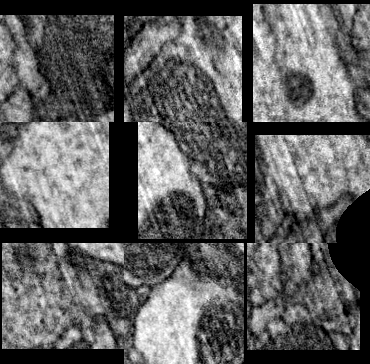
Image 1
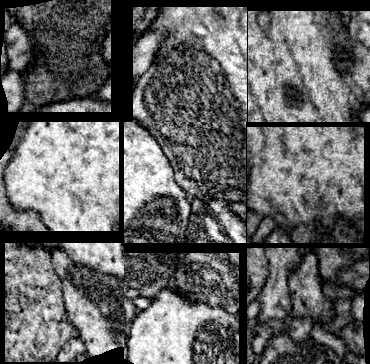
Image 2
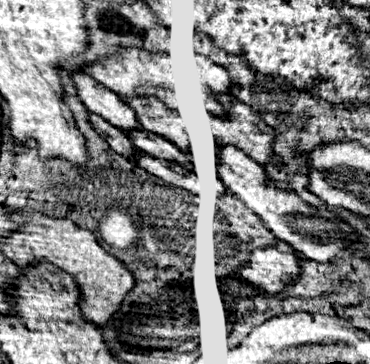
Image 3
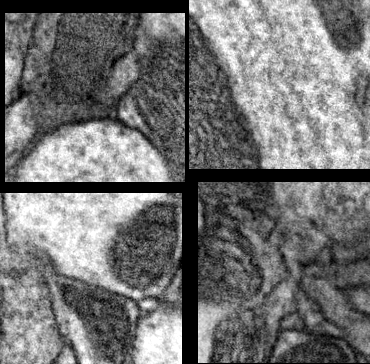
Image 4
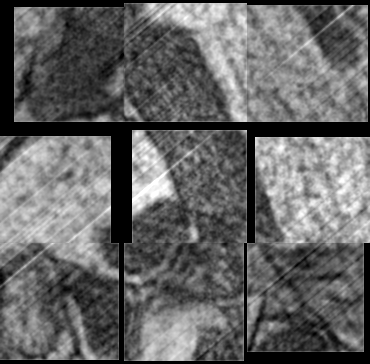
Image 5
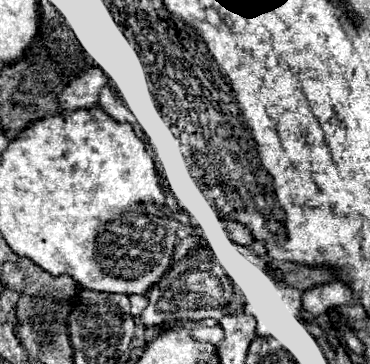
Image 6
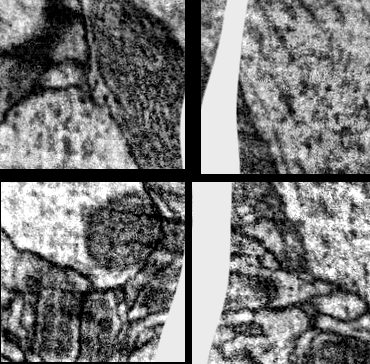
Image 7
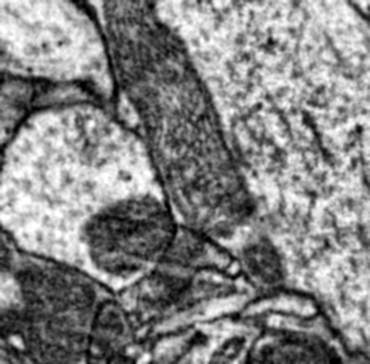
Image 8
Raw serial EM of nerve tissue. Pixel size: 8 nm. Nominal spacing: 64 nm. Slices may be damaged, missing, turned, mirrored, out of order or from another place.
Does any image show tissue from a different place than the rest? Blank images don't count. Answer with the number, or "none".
3

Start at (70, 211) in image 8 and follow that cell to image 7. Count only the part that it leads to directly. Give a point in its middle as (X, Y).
(68, 186)

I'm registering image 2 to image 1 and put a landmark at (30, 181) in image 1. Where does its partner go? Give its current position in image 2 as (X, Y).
(41, 184)

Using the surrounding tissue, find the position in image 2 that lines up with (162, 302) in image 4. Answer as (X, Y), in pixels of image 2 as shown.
(157, 302)

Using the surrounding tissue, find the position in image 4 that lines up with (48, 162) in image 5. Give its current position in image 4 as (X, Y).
(65, 160)

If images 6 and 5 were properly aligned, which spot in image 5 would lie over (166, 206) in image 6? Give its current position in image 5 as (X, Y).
(181, 209)

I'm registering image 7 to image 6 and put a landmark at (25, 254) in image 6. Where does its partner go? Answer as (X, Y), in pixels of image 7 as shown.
(28, 246)

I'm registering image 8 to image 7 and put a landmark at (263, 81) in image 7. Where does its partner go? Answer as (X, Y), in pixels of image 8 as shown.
(237, 89)

